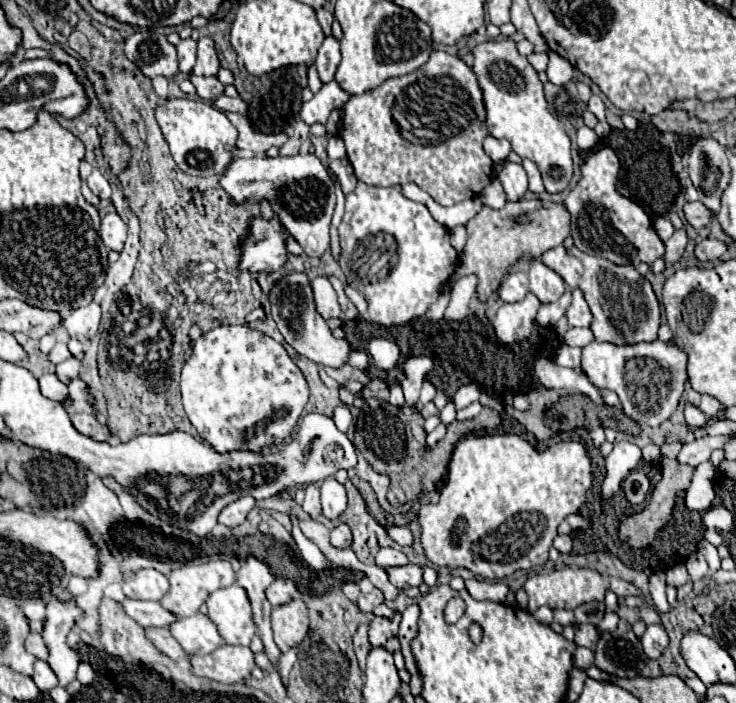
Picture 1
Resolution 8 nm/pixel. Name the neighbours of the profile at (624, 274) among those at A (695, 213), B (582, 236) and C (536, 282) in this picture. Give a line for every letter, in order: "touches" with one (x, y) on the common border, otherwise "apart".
A: apart
B: touches (603, 257)
C: touches (555, 271)

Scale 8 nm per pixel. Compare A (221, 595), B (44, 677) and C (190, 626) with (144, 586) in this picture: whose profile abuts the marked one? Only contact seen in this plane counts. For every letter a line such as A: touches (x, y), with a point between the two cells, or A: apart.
A: apart
B: apart
C: apart

